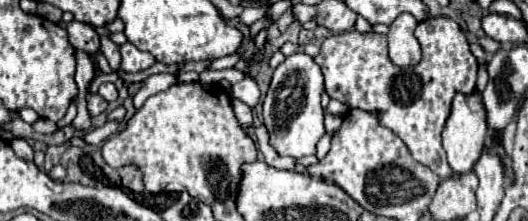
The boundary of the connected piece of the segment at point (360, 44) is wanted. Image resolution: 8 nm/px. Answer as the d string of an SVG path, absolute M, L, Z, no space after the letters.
M433 17L427 21L421 21L415 29L415 39L421 45L421 61L409 69L395 67L387 57L387 37L379 33L359 33L355 29L331 35L323 41L321 53L315 57L319 63L323 77L325 77L325 89L331 99L337 99L341 103L347 103L349 107L359 107L363 111L383 111L381 123L395 131L409 147L415 161L427 165L431 171L435 171L441 179L447 179L451 175L451 167L447 167L447 155L443 155L441 145L441 133L443 123L447 121L447 115L451 115L451 101L457 93L471 95L475 91L477 83L477 61L473 53L469 51L469 43L461 31L461 27L449 19L449 17Z

